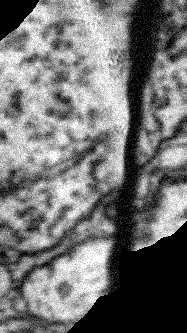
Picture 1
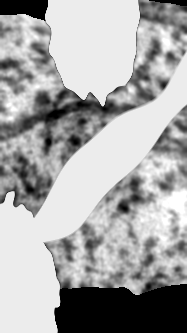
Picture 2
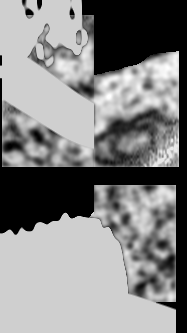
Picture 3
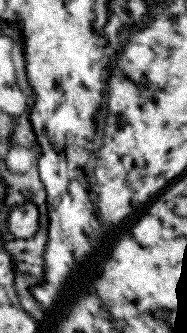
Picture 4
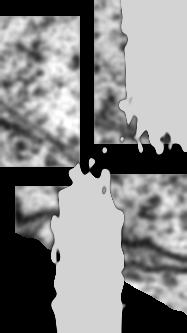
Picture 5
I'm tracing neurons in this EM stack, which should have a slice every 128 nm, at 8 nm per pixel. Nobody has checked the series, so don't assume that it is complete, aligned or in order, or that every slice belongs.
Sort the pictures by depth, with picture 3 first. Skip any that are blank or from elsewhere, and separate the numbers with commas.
3, 1, 4, 5, 2

